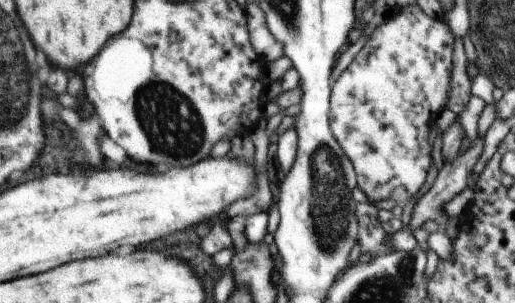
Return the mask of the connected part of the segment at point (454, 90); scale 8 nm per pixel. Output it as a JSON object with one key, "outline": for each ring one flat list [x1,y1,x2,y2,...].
{"outline":[[460,37,456,38,455,44,455,69,452,77,451,98,448,101,448,110,457,114,466,106,470,99,470,80,466,74,467,61,464,57,464,49]]}

